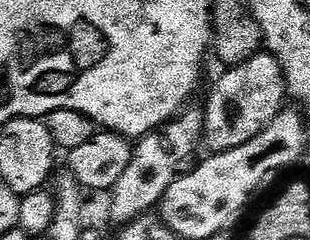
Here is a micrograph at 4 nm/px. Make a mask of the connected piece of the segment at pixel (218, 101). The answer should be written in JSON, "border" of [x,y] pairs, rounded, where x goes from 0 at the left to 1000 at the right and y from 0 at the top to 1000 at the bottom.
{"border":[[[861,217],[829,225],[768,275],[735,279],[726,313],[687,358],[674,413],[655,438],[661,479],[665,613],[690,642],[716,642],[723,625],[771,617],[771,600],[797,600],[797,583],[823,583],[874,500],[903,475],[926,425],[919,321],[900,267]]]}

